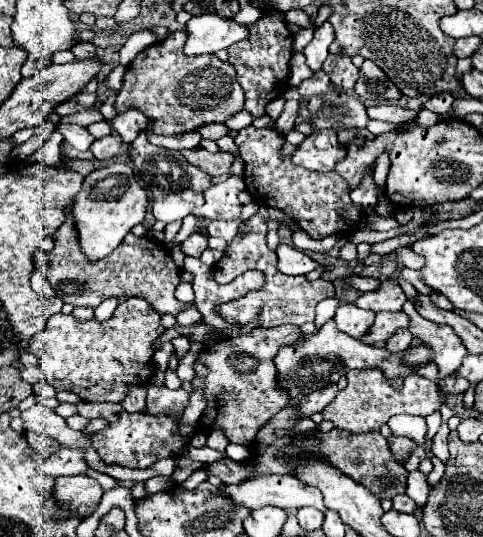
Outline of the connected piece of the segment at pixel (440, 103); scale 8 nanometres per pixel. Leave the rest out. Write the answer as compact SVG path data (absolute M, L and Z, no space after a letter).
M436 93L432 97L428 97L422 107L424 109L430 109L434 113L438 113L440 117L450 117L450 111L452 111L452 103L454 103L454 97L450 93Z

